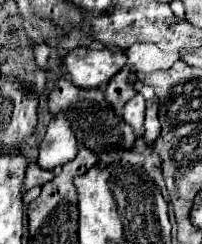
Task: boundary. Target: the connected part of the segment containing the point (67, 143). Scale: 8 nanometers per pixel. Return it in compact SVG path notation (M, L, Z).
M60 111L48 125L46 137L40 143L40 167L52 171L56 165L72 161L78 153L76 133L68 117Z

